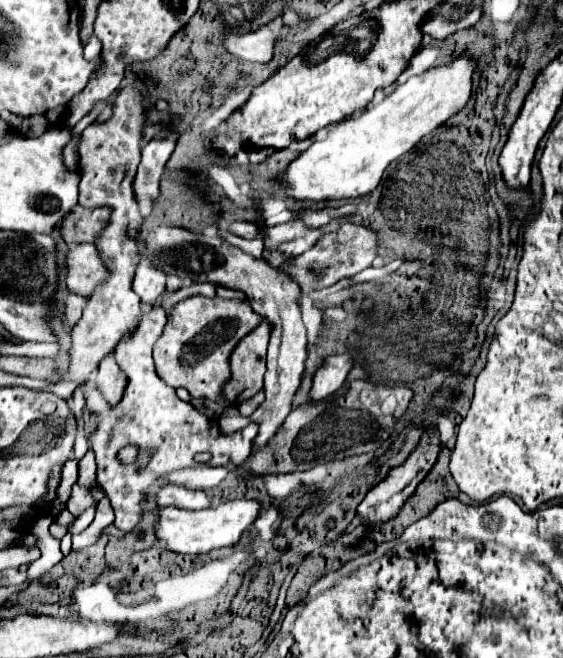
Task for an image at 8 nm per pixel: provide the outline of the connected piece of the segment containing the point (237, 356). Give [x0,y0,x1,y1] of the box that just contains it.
[224,323,270,405]

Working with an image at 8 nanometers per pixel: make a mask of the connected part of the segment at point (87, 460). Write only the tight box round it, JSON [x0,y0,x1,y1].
[77,449,97,488]

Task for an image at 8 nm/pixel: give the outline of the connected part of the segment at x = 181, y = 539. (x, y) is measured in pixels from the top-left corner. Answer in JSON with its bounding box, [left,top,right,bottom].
[156,499,262,555]

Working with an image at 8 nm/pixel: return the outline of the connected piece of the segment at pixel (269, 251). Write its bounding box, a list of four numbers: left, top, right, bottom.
[264,219,324,263]

